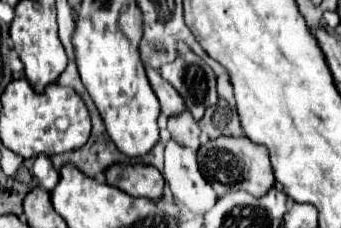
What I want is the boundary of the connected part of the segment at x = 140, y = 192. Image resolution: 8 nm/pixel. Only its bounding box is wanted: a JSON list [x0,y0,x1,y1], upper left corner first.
[106,165,164,201]

